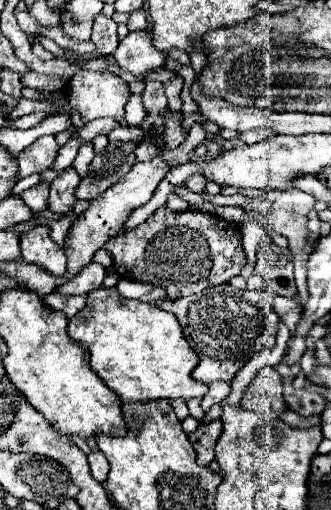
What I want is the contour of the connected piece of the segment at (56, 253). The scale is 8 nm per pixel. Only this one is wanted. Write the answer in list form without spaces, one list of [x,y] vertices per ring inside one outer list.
[[[33,226],[33,230],[21,234],[21,258],[25,262],[39,264],[51,274],[61,276],[67,270],[67,258],[61,246],[53,244],[49,236],[49,226]]]

